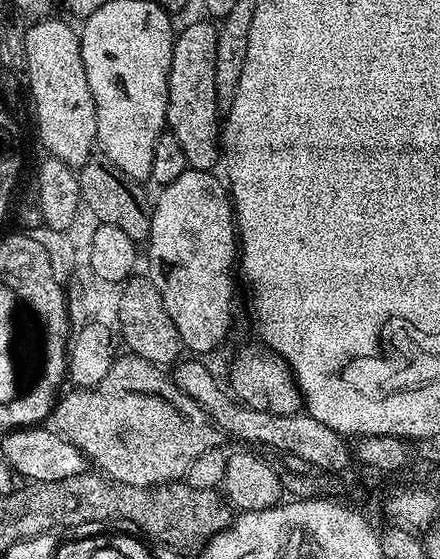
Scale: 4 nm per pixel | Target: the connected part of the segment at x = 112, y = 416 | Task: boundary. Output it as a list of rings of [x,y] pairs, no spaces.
[[[132,353],[118,354],[114,358],[111,369],[107,369],[107,375],[103,377],[103,381],[99,381],[99,385],[94,387],[86,387],[84,389],[69,389],[58,398],[51,416],[52,430],[58,435],[64,437],[71,445],[75,445],[83,452],[86,460],[90,464],[93,463],[98,472],[102,476],[108,477],[114,483],[126,483],[132,487],[153,487],[156,483],[171,483],[180,480],[186,469],[191,465],[191,461],[195,457],[199,457],[199,453],[207,453],[207,449],[212,447],[221,447],[223,441],[222,432],[216,423],[210,420],[209,414],[195,402],[191,397],[187,397],[187,393],[183,393],[183,389],[179,389],[179,385],[173,380],[172,374],[166,373],[160,366],[153,364],[151,361],[144,360]]]

